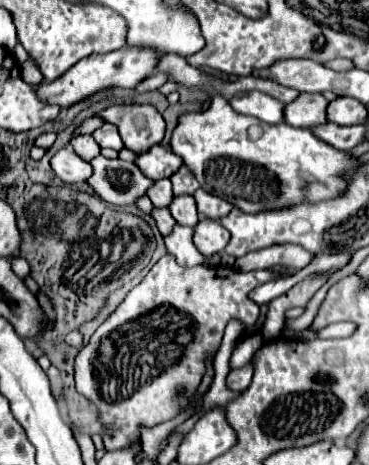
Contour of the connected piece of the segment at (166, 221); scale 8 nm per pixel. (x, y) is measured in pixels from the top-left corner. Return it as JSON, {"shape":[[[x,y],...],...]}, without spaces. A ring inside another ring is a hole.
{"shape":[[[153,208],[151,216],[153,216],[153,220],[155,220],[155,224],[157,224],[157,228],[159,228],[159,232],[161,232],[163,236],[167,236],[167,234],[171,232],[171,228],[175,226],[175,220],[173,220],[173,216],[169,214],[169,210]]]}

